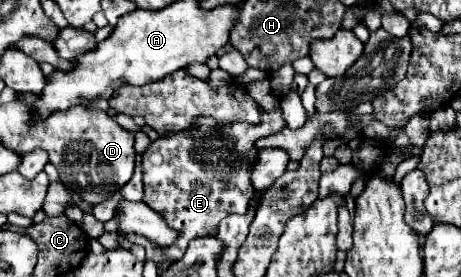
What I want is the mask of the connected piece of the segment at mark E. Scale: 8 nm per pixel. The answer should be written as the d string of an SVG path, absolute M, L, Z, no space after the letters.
M279 109L261 111L261 123L251 125L219 123L213 119L197 119L191 131L163 135L153 141L143 153L143 201L159 211L167 223L179 231L177 241L171 247L163 247L169 261L183 257L191 239L215 235L215 227L231 213L245 213L255 193L249 181L249 167L257 157L253 143L259 137L273 135L285 127Z

